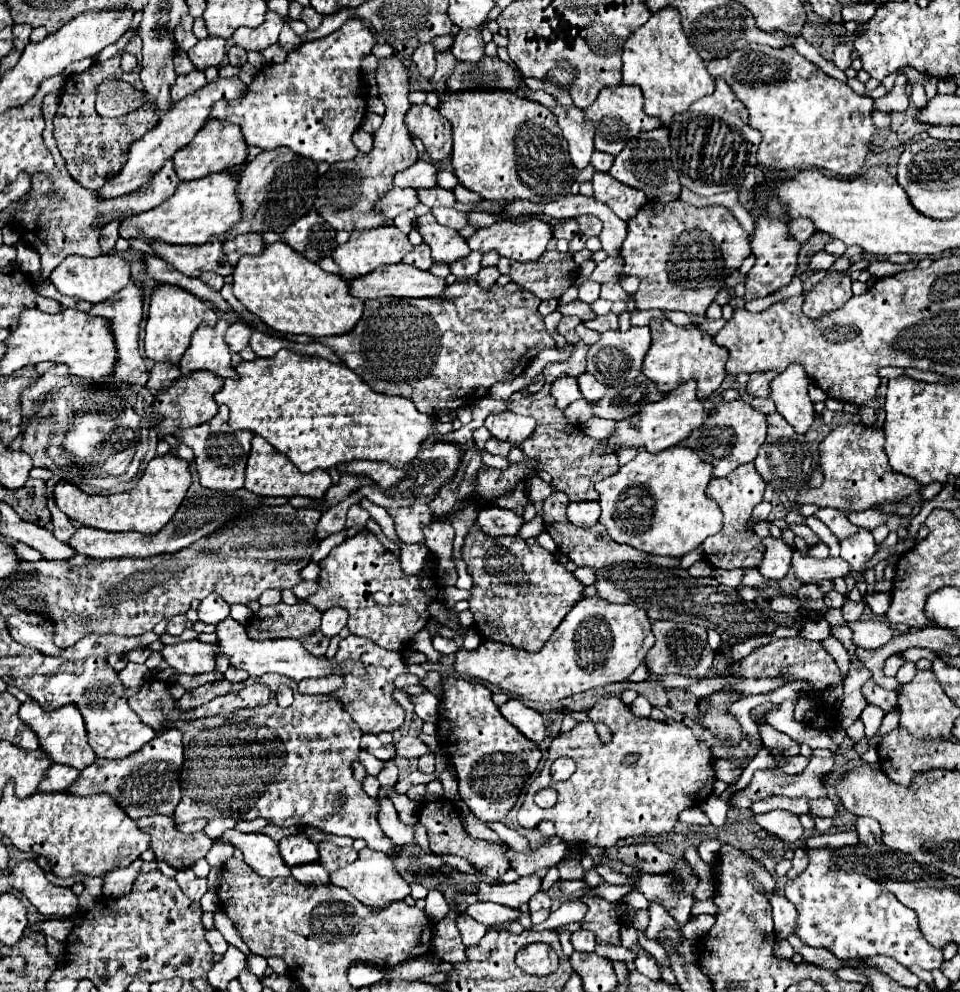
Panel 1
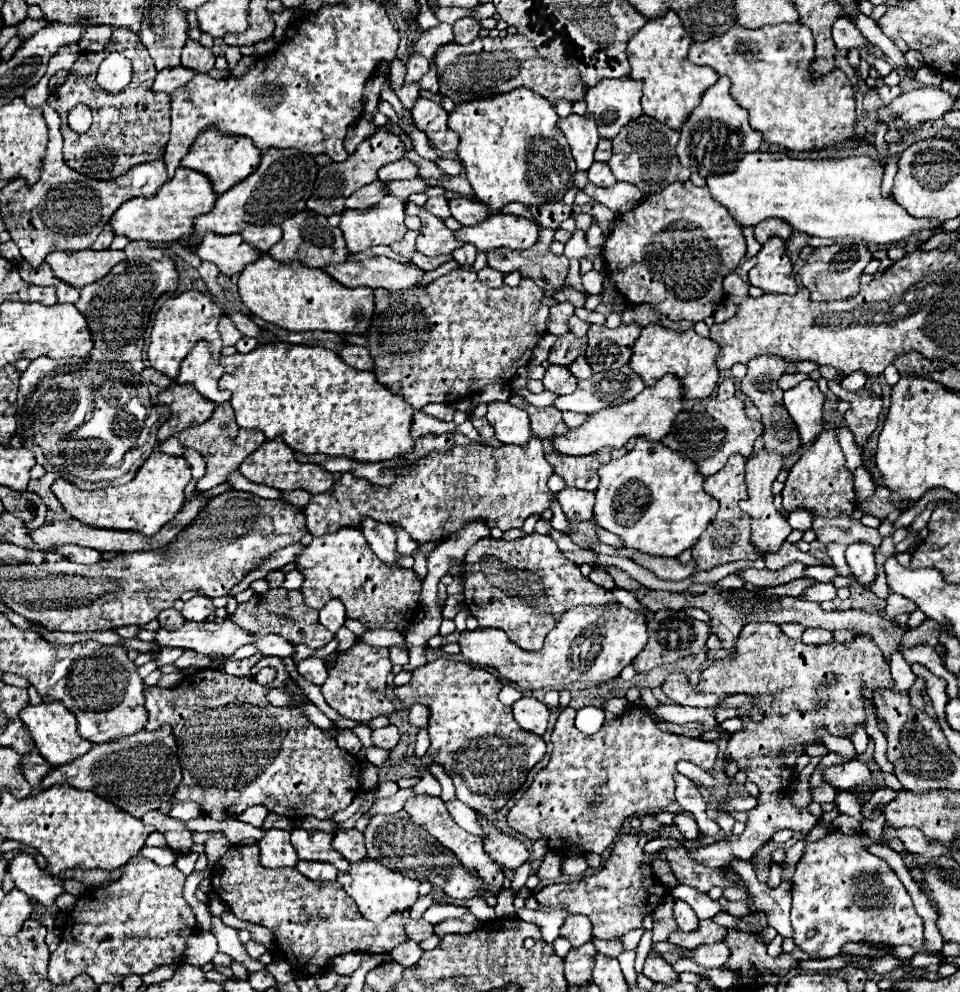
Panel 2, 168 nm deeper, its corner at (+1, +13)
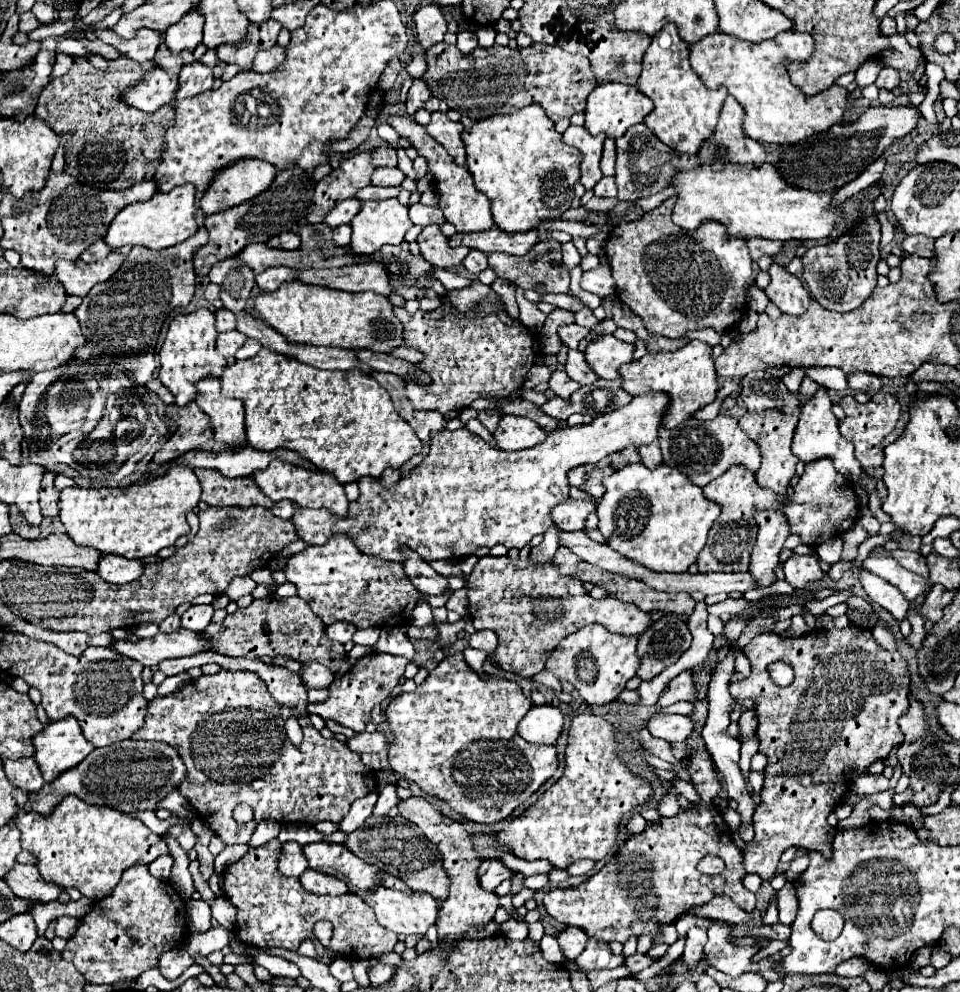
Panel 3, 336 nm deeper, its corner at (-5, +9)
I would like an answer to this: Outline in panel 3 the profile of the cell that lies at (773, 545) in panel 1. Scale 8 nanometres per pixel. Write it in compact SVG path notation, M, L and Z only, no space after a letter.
M792 555L784 561L786 581L796 589L806 589L808 581L822 579L822 569L818 567L818 559L814 555Z

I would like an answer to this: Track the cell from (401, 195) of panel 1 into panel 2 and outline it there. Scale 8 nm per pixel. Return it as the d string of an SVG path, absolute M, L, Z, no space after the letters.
M374 181L372 185L366 185L366 187L358 189L356 193L352 193L344 205L346 205L346 209L368 209L368 207L376 205L386 195L388 193L384 189L384 183Z

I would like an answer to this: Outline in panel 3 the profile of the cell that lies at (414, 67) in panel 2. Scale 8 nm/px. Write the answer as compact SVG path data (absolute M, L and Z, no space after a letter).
M420 77L420 79L414 79L412 81L412 87L408 91L408 101L406 101L406 111L410 115L414 115L416 109L424 107L424 101L430 97L430 87L428 83Z

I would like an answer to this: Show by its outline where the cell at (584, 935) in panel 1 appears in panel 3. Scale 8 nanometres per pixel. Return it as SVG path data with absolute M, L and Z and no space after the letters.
M566 927L564 931L558 933L558 943L560 943L562 953L564 953L568 959L576 959L576 957L586 949L588 937L586 937L586 931L584 931L584 929Z

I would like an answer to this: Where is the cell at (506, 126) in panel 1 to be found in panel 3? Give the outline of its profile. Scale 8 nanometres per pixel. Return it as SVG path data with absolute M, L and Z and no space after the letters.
M538 103L526 105L508 115L494 115L482 121L476 121L470 129L462 131L462 141L468 155L468 171L474 177L474 185L482 191L492 205L494 223L504 231L526 231L540 227L544 221L560 219L560 215L570 209L574 199L574 185L580 179L580 161L582 155L578 149L566 145L562 135L554 129L554 123L546 115L544 107Z

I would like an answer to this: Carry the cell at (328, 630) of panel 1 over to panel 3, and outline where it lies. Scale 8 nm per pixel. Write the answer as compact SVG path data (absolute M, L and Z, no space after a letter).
M336 621L332 625L326 627L326 633L332 641L338 641L338 643L348 643L352 639L352 635L356 633L356 627L350 623L350 621Z

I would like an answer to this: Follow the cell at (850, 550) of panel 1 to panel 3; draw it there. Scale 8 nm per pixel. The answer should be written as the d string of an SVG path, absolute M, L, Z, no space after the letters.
M860 567L860 583L862 583L866 595L874 603L878 603L880 607L888 609L898 621L902 621L906 617L908 601L902 597L902 593L898 589L894 589L894 585L886 583L884 579L880 579L878 575L866 571L864 567Z

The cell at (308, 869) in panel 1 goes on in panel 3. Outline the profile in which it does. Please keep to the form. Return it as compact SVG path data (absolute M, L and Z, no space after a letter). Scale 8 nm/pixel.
M306 869L300 875L302 887L306 887L310 893L318 893L318 895L342 895L346 893L346 883L338 877L330 877L326 873L314 871L314 869Z

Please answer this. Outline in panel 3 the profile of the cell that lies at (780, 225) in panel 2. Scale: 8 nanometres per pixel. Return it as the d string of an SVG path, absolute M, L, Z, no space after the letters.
M760 237L748 239L748 249L750 249L750 255L752 255L754 261L762 255L772 255L774 257L782 249L782 245L784 245L782 241L762 241Z

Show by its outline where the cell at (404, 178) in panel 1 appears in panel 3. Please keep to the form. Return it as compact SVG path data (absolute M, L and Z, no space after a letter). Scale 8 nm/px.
M378 167L374 173L372 173L372 185L384 185L384 187L390 187L390 185L400 185L402 181L406 179L406 175L394 167Z

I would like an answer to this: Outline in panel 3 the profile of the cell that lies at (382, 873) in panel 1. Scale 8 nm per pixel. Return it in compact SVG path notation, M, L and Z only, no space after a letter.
M382 885L366 893L364 903L376 913L382 927L398 935L426 935L428 927L436 923L440 907L430 893L422 891L396 891Z

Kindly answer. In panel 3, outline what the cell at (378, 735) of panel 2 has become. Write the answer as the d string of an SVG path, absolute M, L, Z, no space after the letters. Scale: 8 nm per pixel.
M364 731L354 739L348 739L348 747L356 753L380 753L388 749L388 739L380 731L374 731L374 733Z

